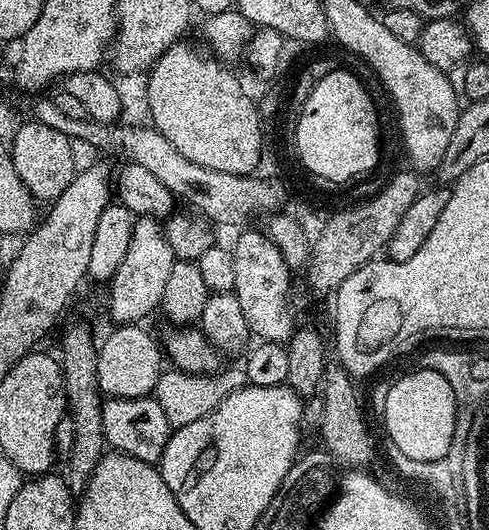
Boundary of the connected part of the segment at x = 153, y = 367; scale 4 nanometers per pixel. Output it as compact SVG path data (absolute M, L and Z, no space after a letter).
M117 325L113 332L100 344L97 353L97 384L101 387L101 394L115 399L134 399L144 395L152 396L157 390L157 382L163 370L163 351L157 343L144 331L141 325Z

